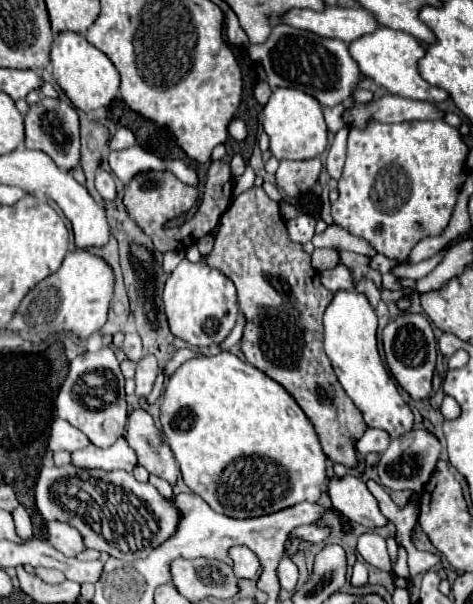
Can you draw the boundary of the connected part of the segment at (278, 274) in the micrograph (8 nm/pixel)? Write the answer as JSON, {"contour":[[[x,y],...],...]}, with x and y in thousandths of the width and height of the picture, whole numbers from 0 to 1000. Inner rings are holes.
{"contour":[[[531,310],[518,320],[501,323],[484,346],[467,356],[463,376],[455,382],[450,416],[438,422],[438,439],[463,445],[480,455],[501,478],[505,518],[518,525],[518,545],[510,561],[510,581],[518,594],[556,614],[564,624],[598,637],[611,654],[628,664],[628,671],[653,690],[683,750],[704,767],[725,767],[729,773],[746,773],[751,760],[751,730],[767,720],[776,704],[767,700],[763,680],[734,657],[725,641],[717,637],[704,608],[683,581],[683,518],[704,498],[704,485],[670,462],[670,449],[658,439],[658,422],[641,412],[636,402],[619,402],[611,396],[603,363],[590,353],[590,339],[564,326],[556,310]]]}

